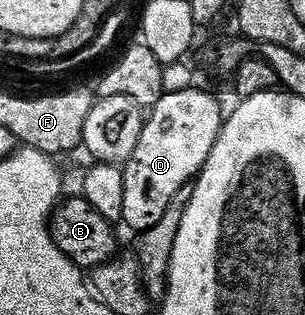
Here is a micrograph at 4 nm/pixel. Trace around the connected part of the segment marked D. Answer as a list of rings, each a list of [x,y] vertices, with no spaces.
[[[199,88],[163,93],[150,107],[144,119],[142,132],[138,136],[138,144],[134,144],[134,152],[130,152],[130,156],[122,164],[124,183],[120,218],[132,229],[132,232],[145,230],[150,228],[150,224],[156,223],[170,204],[174,192],[178,192],[178,188],[189,185],[190,180],[195,179],[201,166],[210,156],[210,148],[214,148],[214,140],[220,134],[221,125],[222,110],[220,114],[219,100]]]

